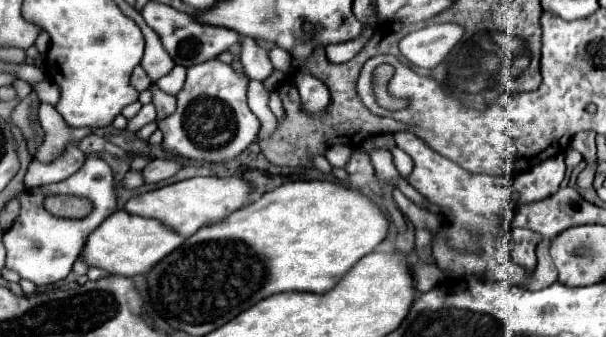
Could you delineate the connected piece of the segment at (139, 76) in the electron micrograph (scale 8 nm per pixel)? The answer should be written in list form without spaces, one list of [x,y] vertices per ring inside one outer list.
[[[137,65],[135,71],[133,71],[133,87],[139,89],[139,91],[143,91],[143,89],[147,89],[149,85],[151,85],[151,79],[149,79],[147,71],[145,71],[141,65]]]

